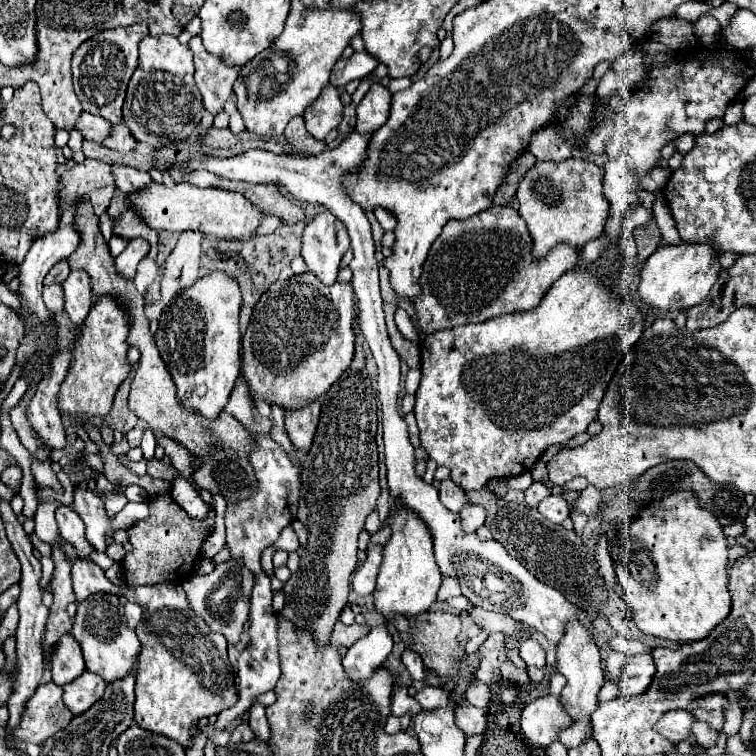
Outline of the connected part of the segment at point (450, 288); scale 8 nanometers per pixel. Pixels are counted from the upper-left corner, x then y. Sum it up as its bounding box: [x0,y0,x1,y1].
[411,205,577,335]

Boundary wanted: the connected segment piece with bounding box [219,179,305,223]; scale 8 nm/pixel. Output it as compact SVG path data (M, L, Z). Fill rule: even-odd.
M219 179L223 189L233 189L245 193L255 205L261 207L265 215L277 215L281 221L297 223L305 219L305 211L289 201L277 185L273 183L235 183L229 179Z

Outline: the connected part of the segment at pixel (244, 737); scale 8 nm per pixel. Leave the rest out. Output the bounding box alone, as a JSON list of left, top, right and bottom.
[231,723,255,743]

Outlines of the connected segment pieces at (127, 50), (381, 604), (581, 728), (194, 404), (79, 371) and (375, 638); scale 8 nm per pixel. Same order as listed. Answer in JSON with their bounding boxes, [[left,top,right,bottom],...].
[[71,25,147,123],[373,507,441,619],[557,621,605,749],[155,271,243,419],[59,297,131,417],[343,625,393,681]]

